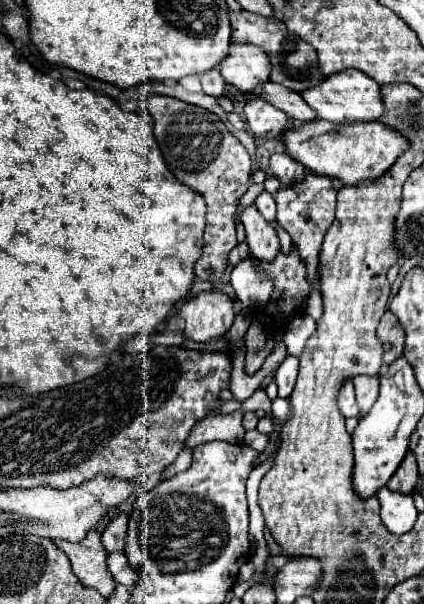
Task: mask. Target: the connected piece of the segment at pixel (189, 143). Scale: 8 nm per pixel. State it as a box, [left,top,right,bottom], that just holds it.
[146,95,250,281]

